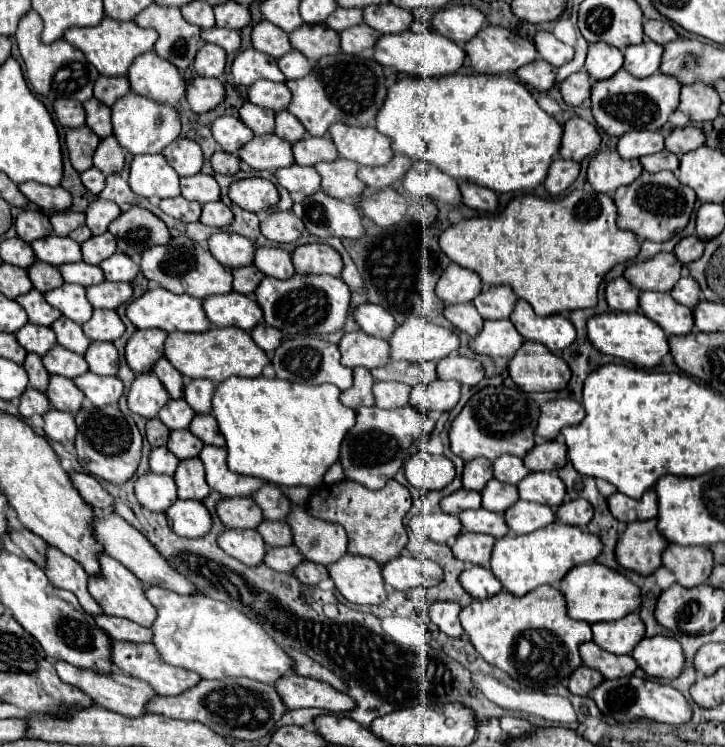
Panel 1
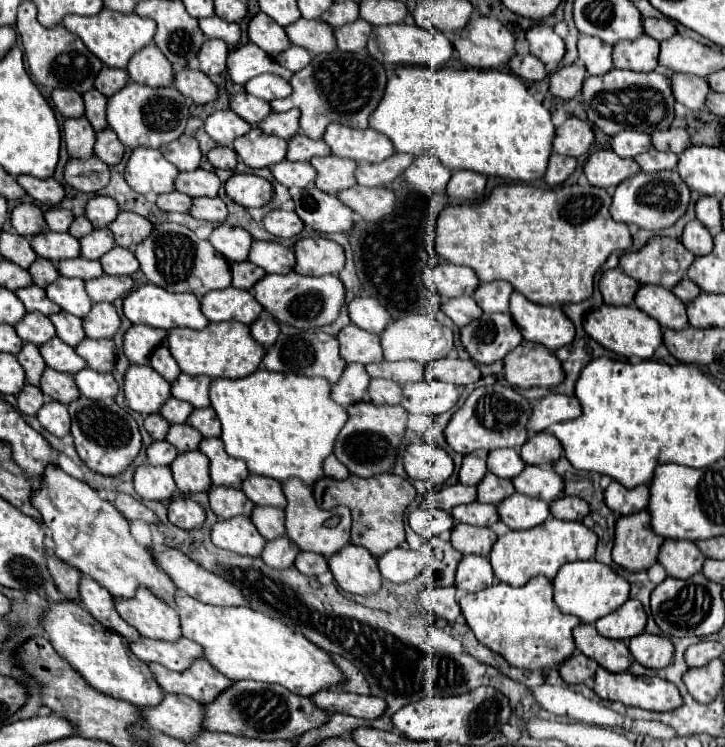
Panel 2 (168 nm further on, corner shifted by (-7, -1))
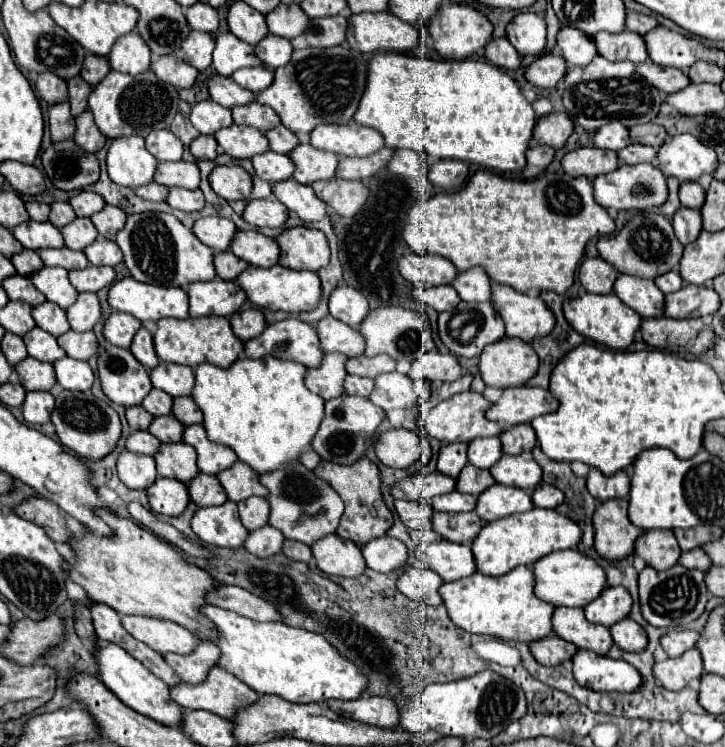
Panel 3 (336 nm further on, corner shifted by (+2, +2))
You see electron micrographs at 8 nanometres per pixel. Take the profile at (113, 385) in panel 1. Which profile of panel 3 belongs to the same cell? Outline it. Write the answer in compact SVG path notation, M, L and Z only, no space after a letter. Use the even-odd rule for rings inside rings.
M64 356L62 360L54 362L54 372L56 372L56 382L64 388L64 390L90 390L90 386L94 384L94 372L88 366L88 362L82 360L74 360Z

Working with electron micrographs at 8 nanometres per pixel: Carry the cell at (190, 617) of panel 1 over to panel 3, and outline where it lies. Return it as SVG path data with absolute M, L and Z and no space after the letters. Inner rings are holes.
M204 606L202 614L216 624L220 634L214 640L222 650L218 666L234 674L258 694L272 694L294 704L308 704L356 700L368 688L368 680L362 672L358 672L356 664L346 660L326 638L316 632L292 628L282 622L256 622L218 606Z

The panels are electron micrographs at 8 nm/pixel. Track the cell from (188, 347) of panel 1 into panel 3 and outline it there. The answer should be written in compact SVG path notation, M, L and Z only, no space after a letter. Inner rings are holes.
M202 316L202 318L162 318L158 320L158 330L154 332L154 348L162 362L184 364L196 368L202 362L228 368L240 354L244 344L234 336L228 318L224 316Z

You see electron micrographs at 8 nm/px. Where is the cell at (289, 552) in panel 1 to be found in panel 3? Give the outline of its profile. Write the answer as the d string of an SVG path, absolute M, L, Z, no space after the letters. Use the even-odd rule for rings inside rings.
M266 524L248 534L244 548L258 558L268 558L282 550L282 542L284 542L284 534L276 528L272 528L270 524Z

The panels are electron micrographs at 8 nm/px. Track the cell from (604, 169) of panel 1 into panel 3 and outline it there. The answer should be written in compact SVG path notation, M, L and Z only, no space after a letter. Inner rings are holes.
M576 148L570 150L562 158L562 168L568 176L586 176L586 178L596 178L606 172L614 172L618 168L620 160L616 152L612 150L600 150L600 148Z

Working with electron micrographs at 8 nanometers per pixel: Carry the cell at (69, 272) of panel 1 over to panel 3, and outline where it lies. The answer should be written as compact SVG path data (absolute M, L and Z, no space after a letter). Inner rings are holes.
M42 248L40 258L46 266L62 266L66 270L78 270L78 268L86 268L88 266L88 258L84 252L74 252L70 248Z

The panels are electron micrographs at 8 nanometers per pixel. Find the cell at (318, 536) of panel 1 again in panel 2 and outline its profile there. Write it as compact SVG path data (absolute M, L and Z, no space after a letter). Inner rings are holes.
M289 479L283 483L283 493L287 497L285 507L285 527L291 541L299 545L301 551L319 553L325 557L335 555L339 549L343 549L349 543L349 531L351 531L351 513L347 507L337 507L331 511L323 511L315 505L313 493L307 485L303 485L299 479Z

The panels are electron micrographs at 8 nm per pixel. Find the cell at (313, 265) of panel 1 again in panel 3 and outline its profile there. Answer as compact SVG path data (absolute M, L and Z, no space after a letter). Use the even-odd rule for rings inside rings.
M294 226L284 230L276 238L280 246L278 264L292 270L312 270L318 272L330 262L328 240L320 230L306 226Z

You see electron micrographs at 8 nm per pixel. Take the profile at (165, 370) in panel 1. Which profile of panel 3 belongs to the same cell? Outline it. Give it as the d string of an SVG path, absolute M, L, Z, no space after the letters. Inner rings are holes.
M144 326L136 332L136 336L134 336L132 344L130 344L130 352L132 352L148 370L154 368L154 366L160 362L158 356L156 356L156 352L154 352L152 334L150 334L150 330L144 328Z

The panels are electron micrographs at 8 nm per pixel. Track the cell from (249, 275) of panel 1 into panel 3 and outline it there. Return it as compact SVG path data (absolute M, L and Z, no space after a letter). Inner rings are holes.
M230 250L214 254L214 266L216 266L218 278L222 280L236 280L238 274L248 268L248 264L244 260L238 260Z

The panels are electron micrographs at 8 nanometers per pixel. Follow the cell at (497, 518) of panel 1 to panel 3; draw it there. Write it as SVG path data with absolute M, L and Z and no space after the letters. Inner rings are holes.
M448 492L442 496L434 496L430 500L432 510L436 512L472 512L476 506L476 498L462 492Z

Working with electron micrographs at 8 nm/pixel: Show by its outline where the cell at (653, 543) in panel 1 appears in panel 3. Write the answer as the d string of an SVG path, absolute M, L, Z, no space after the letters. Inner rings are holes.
M628 500L598 504L592 516L594 548L606 560L622 560L634 552L636 538L644 532L628 520Z

